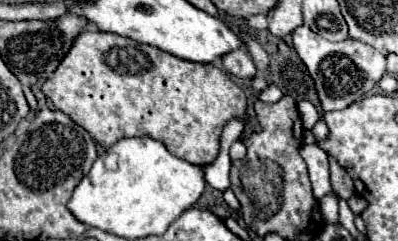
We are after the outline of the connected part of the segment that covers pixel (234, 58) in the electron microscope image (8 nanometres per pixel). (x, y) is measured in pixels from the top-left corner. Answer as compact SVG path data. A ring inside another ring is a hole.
M244 49L242 51L230 51L230 55L224 55L220 59L220 65L228 73L232 73L232 75L236 75L240 79L252 79L254 73L256 73L254 61L252 61L252 57Z

